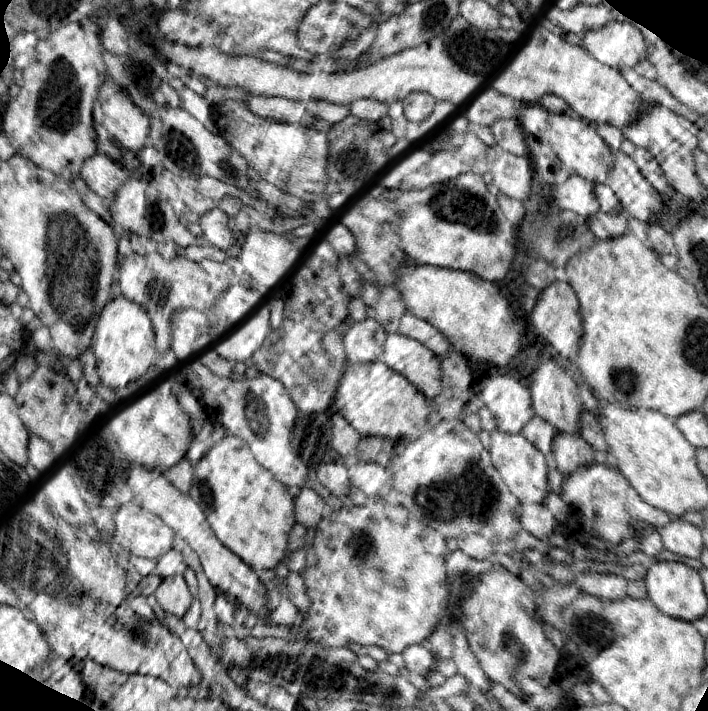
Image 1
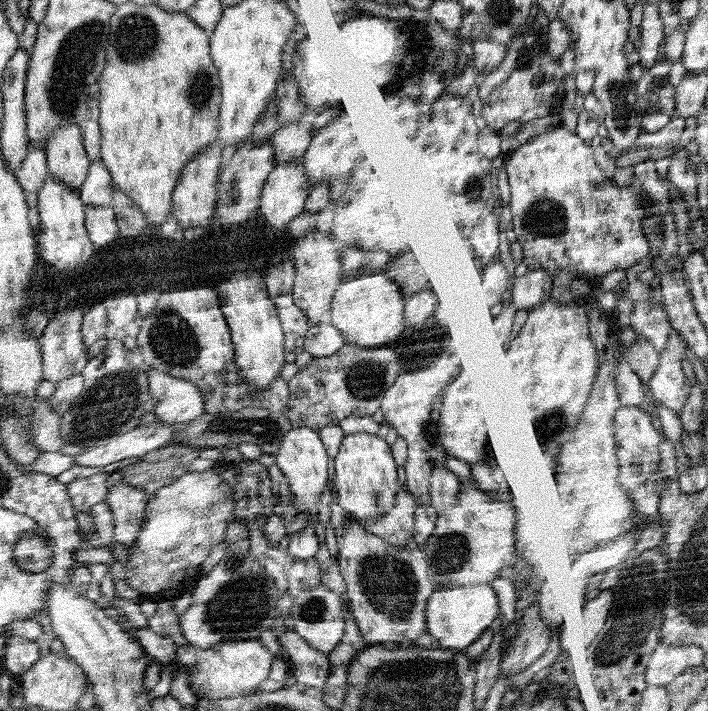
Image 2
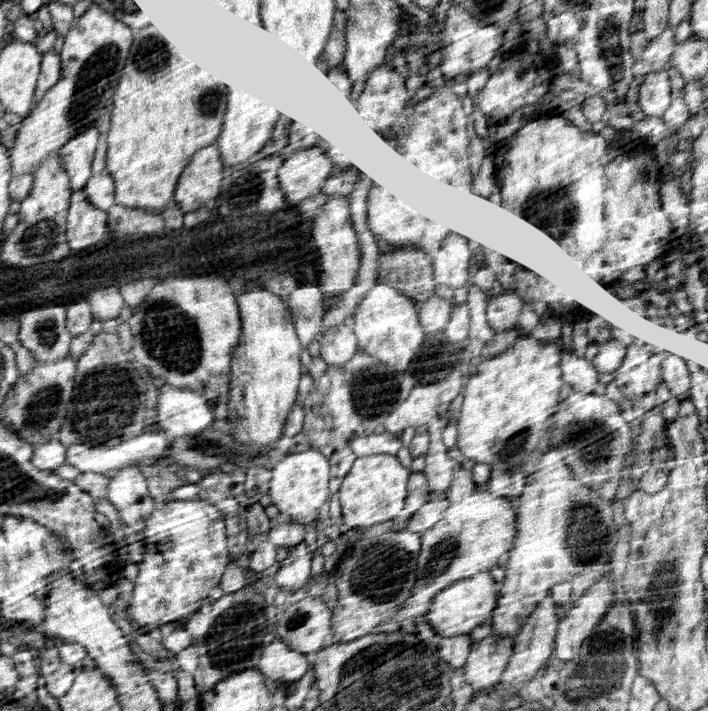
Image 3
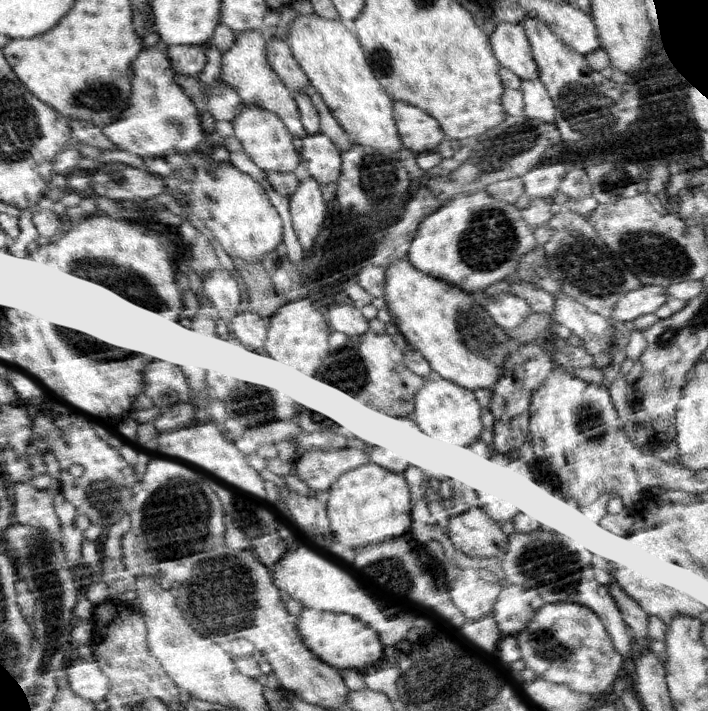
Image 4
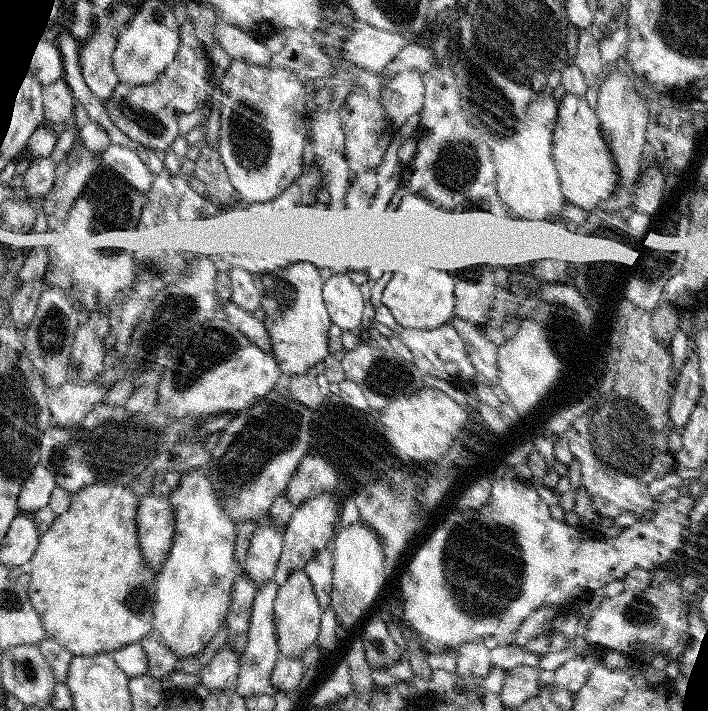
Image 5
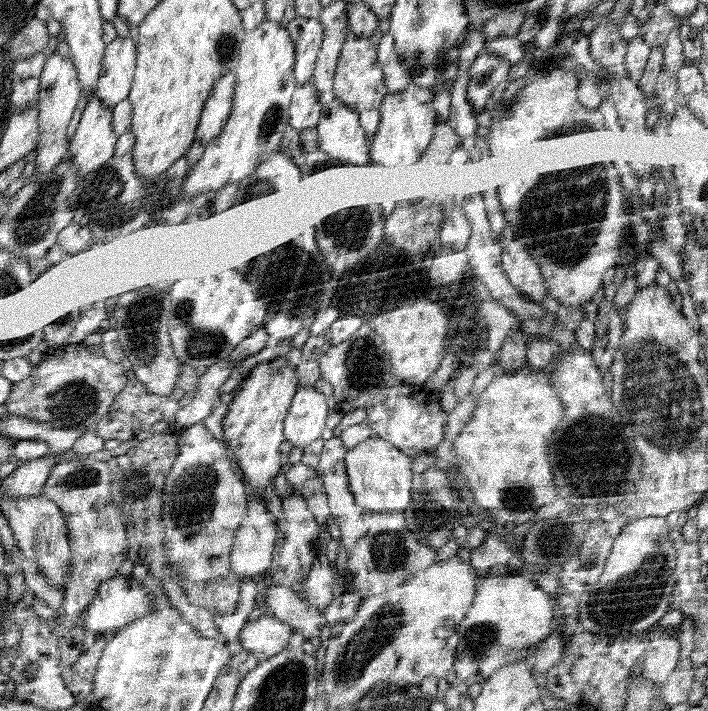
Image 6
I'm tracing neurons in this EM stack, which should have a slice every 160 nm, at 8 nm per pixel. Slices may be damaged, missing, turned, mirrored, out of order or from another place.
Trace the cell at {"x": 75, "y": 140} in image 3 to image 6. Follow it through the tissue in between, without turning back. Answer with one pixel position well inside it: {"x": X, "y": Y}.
{"x": 113, "y": 84}

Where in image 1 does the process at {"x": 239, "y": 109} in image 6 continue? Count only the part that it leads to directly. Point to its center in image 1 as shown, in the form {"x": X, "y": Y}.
{"x": 660, "y": 465}

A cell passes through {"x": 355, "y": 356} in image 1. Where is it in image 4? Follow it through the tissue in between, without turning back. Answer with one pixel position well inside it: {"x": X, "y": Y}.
{"x": 351, "y": 321}

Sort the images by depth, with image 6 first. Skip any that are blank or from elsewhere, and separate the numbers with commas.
6, 5, 4, 3, 2, 1

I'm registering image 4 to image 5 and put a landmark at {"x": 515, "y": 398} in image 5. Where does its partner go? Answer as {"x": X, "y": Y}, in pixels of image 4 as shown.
{"x": 247, "y": 472}

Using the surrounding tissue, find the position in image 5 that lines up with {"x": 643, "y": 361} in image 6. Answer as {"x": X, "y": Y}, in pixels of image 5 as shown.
{"x": 592, "y": 465}

